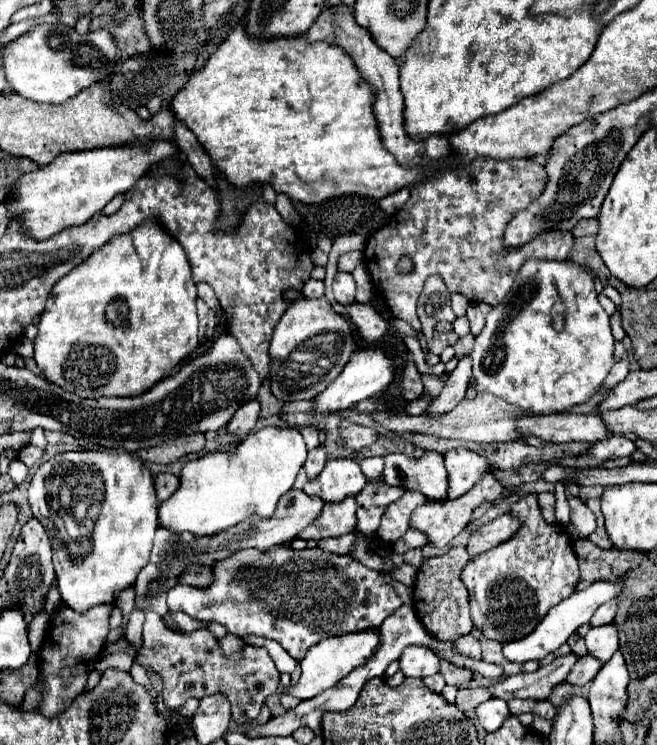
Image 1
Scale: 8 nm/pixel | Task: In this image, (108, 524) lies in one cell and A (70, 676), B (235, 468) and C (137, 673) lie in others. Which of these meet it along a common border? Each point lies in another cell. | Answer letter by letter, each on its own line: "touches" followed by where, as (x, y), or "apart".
A: touches (86, 609)
B: touches (157, 514)
C: apart

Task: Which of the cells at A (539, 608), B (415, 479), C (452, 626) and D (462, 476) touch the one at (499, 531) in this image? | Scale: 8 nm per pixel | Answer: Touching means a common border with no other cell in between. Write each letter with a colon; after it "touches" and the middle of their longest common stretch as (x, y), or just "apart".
A: touches (503, 540)
B: apart
C: touches (467, 551)
D: apart

